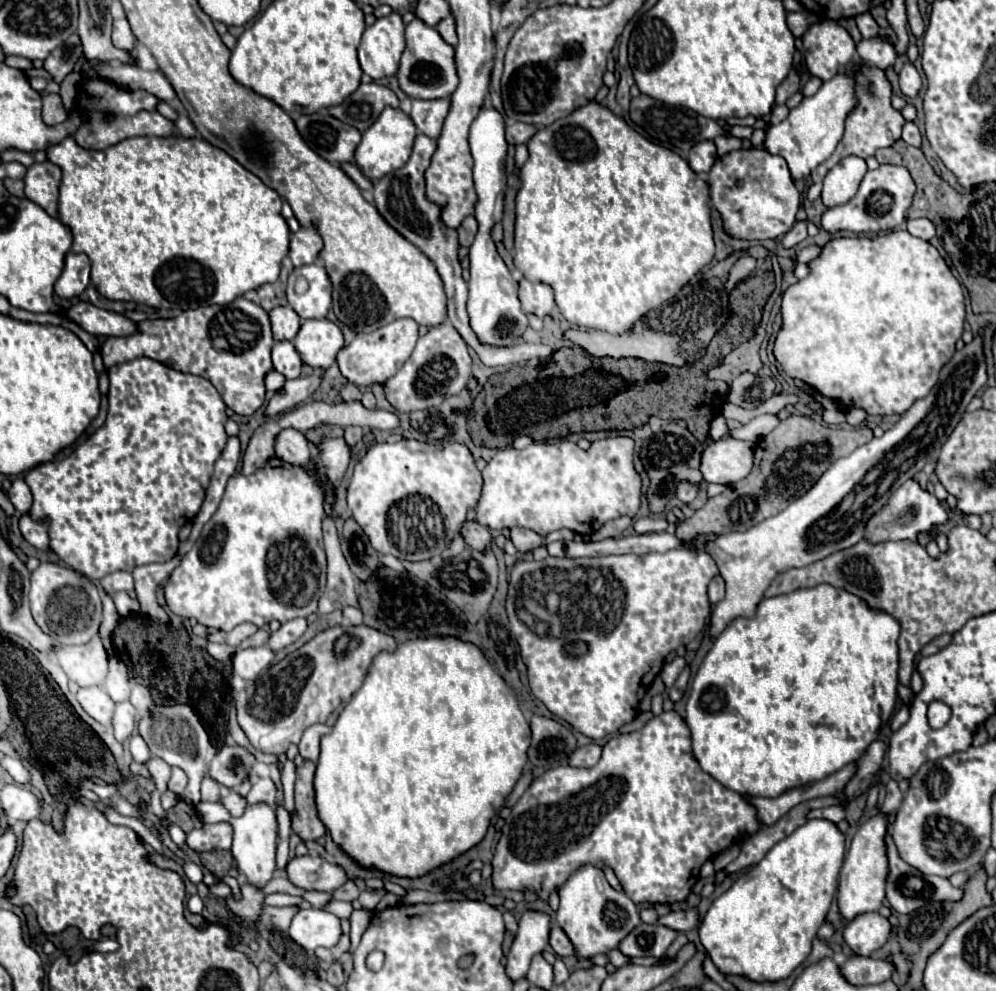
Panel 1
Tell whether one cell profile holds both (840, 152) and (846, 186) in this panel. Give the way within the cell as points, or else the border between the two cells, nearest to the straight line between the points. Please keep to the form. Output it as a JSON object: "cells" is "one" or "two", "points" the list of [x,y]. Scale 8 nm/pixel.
{"cells":"two","points":[[821,197],[823,180],[831,168],[834,168],[847,156],[853,155],[865,159]]}

